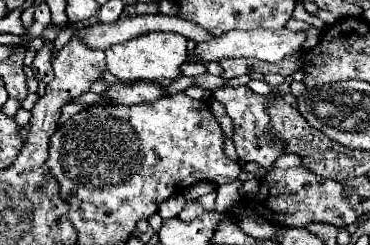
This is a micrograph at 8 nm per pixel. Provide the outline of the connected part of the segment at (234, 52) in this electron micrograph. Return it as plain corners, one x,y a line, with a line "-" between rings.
282,28
282,30
250,30
250,32
238,32
238,30
232,30
232,32
226,32
222,36
218,36
216,40
210,40
210,42
202,42
202,44
196,44
196,56
190,58
190,62
194,60
202,60
202,62
220,62
222,58
256,58
256,60
262,60
262,62
280,62
282,58
302,50
306,42
306,32
304,30
290,30
290,28

